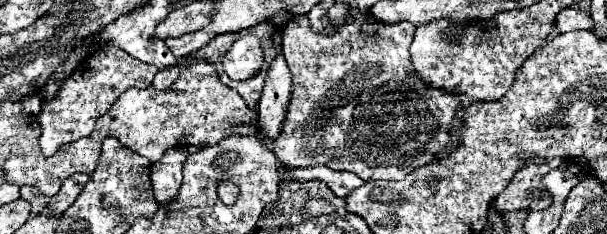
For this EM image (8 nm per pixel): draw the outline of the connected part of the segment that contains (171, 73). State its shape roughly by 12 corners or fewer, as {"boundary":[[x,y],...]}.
{"boundary":[[181,64],[159,70],[153,86],[169,88],[181,72]]}

